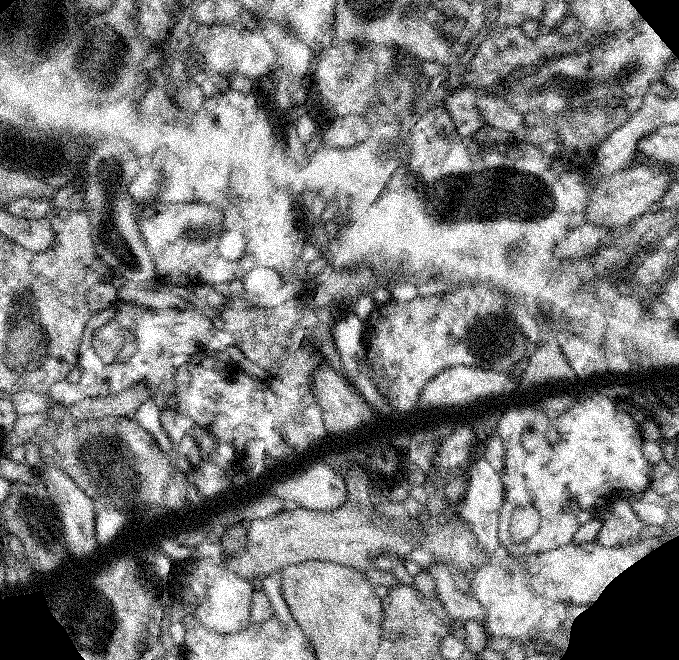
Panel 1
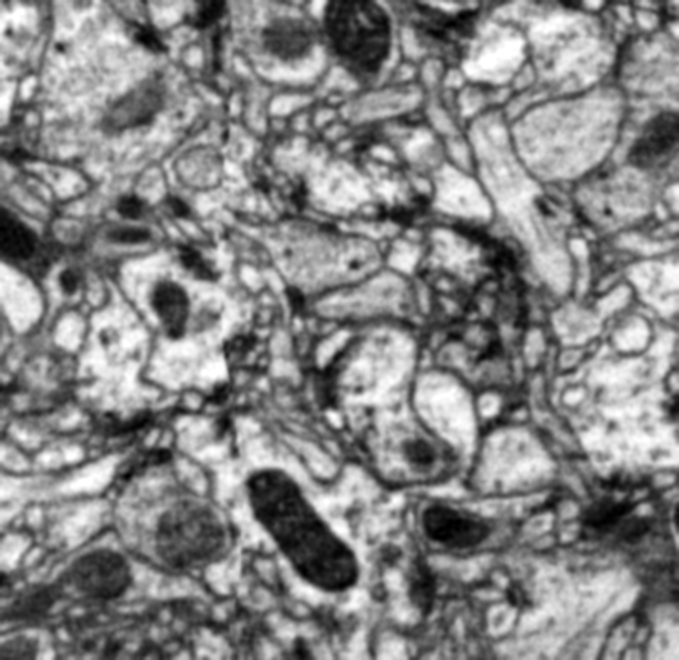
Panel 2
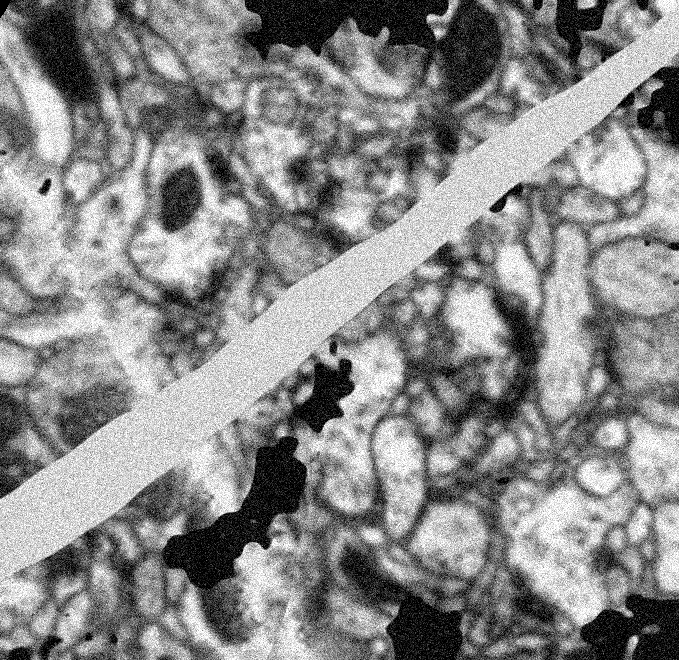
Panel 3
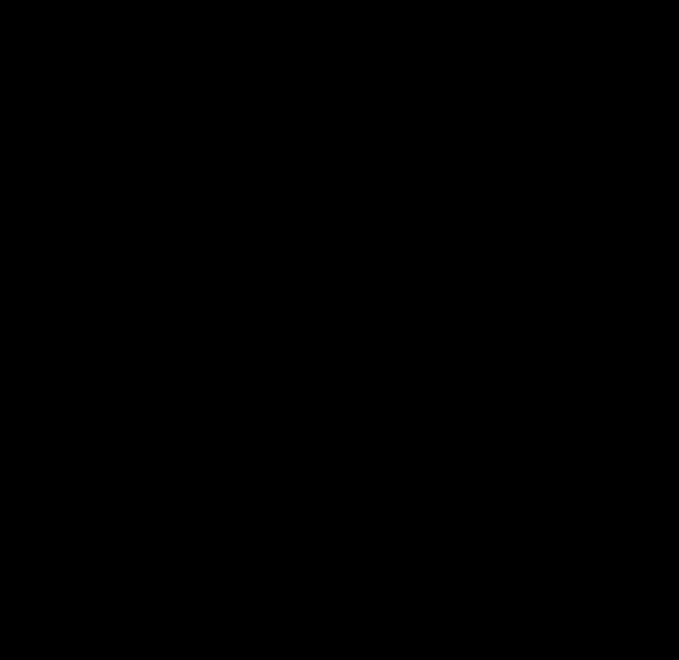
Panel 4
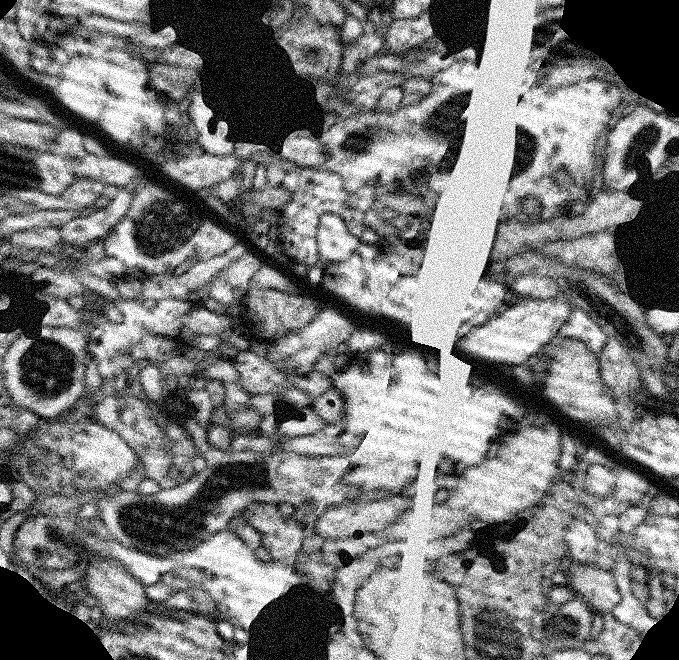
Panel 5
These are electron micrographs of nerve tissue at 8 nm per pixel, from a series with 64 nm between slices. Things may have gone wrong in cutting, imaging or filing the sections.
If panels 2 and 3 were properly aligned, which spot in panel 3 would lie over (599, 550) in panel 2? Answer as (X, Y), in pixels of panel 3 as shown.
(477, 659)

